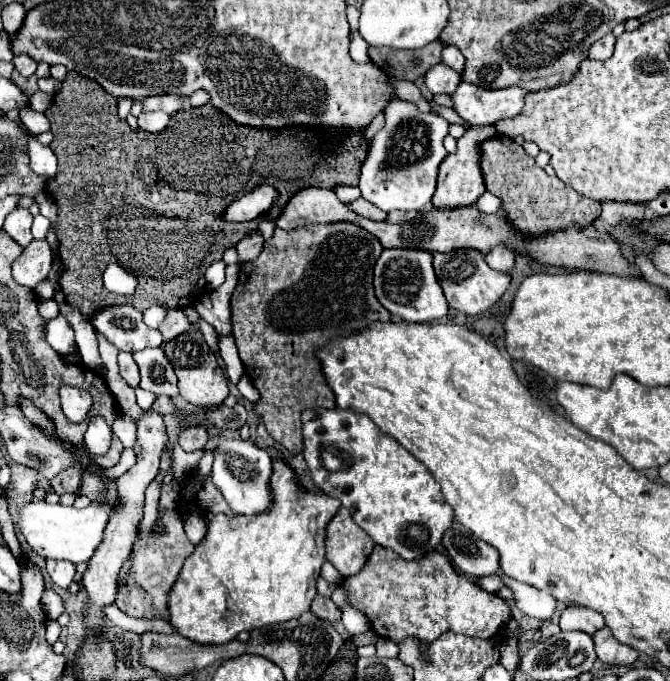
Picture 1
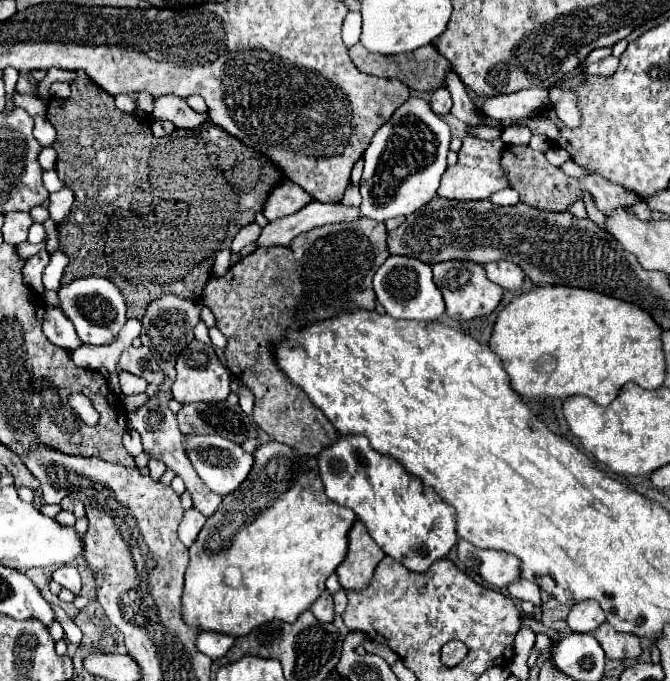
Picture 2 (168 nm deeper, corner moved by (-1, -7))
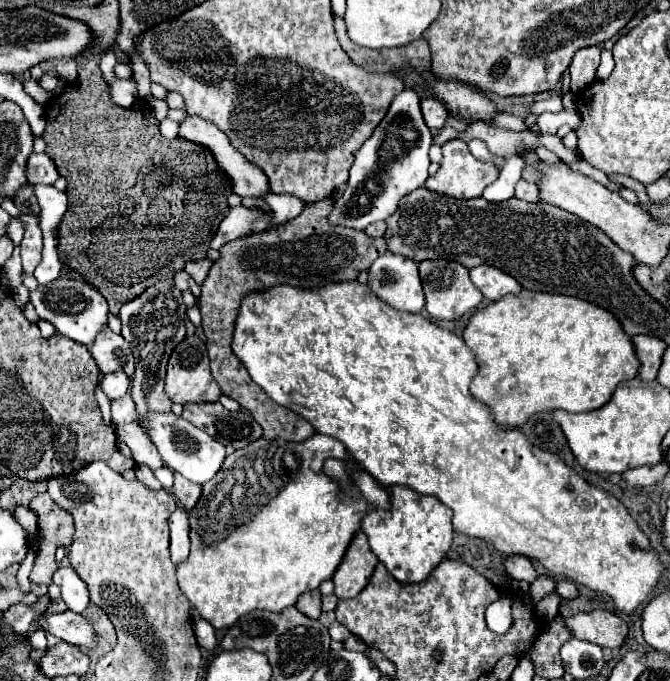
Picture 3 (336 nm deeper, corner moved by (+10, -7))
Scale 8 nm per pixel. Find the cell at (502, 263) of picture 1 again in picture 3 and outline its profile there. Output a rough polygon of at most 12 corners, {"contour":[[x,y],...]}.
{"contour":[[480,264],[470,270],[488,300],[518,294],[522,286],[502,270]]}

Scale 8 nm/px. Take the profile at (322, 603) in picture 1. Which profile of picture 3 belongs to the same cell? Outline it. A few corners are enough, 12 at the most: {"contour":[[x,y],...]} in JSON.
{"contour":[[318,590],[298,598],[296,608],[308,618],[318,618],[322,598]]}

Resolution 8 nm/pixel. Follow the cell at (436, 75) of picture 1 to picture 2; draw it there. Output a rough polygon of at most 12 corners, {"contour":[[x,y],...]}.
{"contour":[[447,88],[431,94],[431,108],[439,116],[449,114],[453,102]]}

